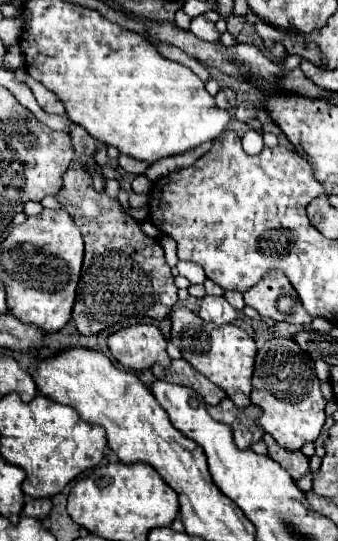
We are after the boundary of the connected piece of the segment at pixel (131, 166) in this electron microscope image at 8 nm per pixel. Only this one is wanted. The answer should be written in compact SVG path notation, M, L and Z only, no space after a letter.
M125 154L119 156L119 166L121 166L125 172L131 172L131 174L143 174L143 172L149 168L147 162L143 162L143 160L135 160L135 158L129 158L129 156L125 156Z

